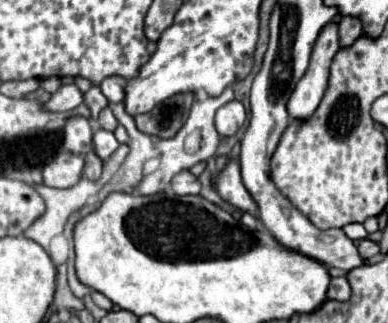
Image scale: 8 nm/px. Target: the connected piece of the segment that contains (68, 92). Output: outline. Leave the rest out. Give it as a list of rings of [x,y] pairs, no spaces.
[[[67,84],[67,86],[61,86],[55,94],[51,94],[51,98],[43,104],[43,110],[49,110],[49,112],[71,112],[81,102],[83,102],[83,94],[79,92],[79,88],[75,84]]]

